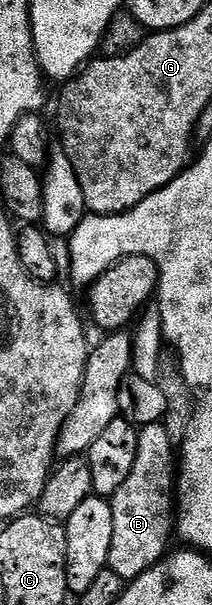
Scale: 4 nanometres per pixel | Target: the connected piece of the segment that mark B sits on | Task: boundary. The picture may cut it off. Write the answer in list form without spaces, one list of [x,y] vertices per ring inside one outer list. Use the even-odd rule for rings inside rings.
[[[162,423],[149,424],[140,429],[138,456],[134,459],[134,468],[130,470],[126,483],[118,487],[118,491],[110,500],[114,511],[114,539],[110,543],[108,568],[124,582],[131,583],[138,580],[146,571],[153,569],[159,561],[164,560],[170,549],[168,540],[173,540],[174,537],[178,500],[178,453],[170,445],[166,427]]]

